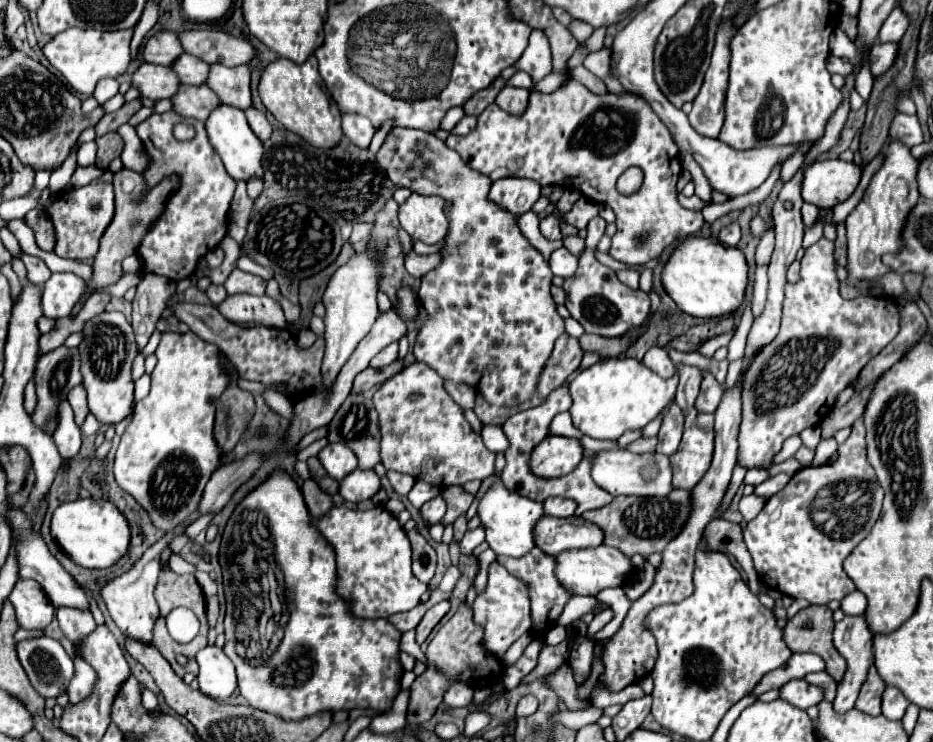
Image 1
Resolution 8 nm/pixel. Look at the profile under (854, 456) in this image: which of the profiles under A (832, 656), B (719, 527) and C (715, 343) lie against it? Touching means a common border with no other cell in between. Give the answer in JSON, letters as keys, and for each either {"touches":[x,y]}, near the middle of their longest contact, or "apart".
{"A":{"touches":[818,604]},"B":{"touches":[751,558]},"C":"apart"}

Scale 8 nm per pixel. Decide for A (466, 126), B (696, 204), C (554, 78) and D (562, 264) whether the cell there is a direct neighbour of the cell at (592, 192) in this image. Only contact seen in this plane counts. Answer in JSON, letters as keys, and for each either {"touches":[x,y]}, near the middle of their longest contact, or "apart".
{"A":{"touches":[468,132]},"B":{"touches":[684,206]},"C":{"touches":[550,92]},"D":"apart"}

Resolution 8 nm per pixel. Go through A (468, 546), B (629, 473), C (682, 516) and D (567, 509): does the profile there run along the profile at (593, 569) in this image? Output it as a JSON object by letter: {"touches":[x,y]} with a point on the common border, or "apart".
{"A":"apart","B":"apart","C":{"touches":[616,549]},"D":"apart"}

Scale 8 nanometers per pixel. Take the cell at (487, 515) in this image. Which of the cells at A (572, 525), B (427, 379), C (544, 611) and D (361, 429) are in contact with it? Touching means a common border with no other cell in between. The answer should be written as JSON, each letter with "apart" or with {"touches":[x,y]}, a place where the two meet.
{"A":{"touches":[532,529]},"B":{"touches":[493,464]},"C":{"touches":[518,556]},"D":"apart"}

